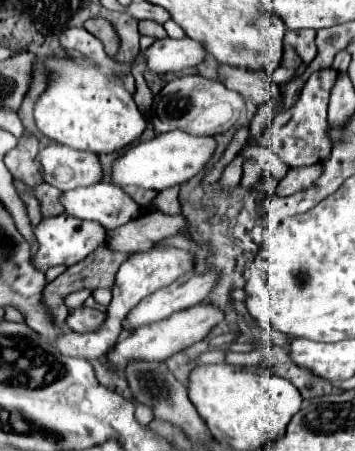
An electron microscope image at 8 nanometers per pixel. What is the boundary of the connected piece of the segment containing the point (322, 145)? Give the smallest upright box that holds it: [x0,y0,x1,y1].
[255,69,337,167]

